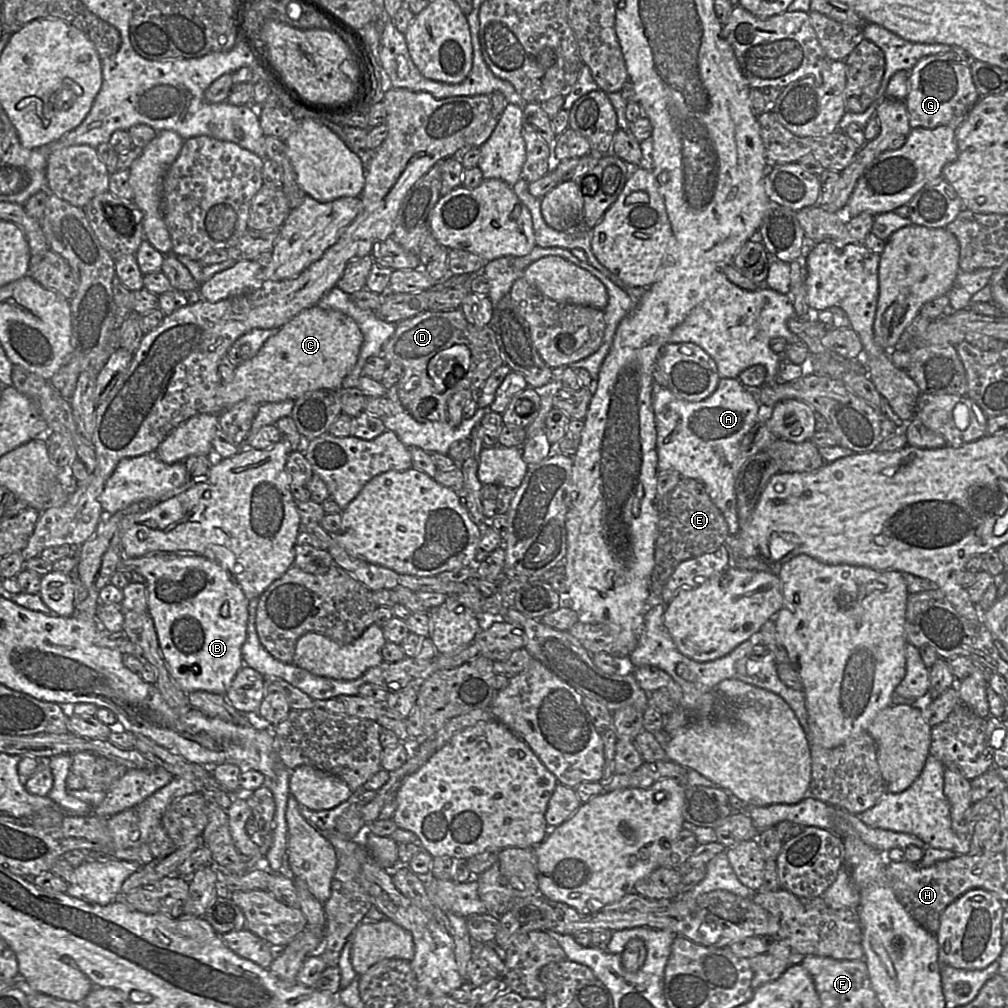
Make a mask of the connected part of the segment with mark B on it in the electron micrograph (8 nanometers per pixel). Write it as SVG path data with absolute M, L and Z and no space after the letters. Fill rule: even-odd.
M155 553L137 558L125 558L123 556L117 566L117 570L139 573L145 578L145 586L147 589L147 613L153 619L161 652L167 663L169 674L177 686L185 693L202 690L224 695L237 672L244 666L241 648L247 638L249 613L249 599L245 596L243 590L234 579L232 572L225 570L220 563L215 560L209 560L204 556L196 554L180 553Z

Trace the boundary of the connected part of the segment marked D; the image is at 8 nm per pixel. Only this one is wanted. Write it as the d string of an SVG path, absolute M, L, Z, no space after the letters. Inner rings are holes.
M461 308L450 311L426 310L411 318L399 321L396 324L395 332L383 345L381 356L387 362L396 362L401 366L402 375L397 383L398 397L407 412L421 423L447 421L447 402L449 398L461 390L479 391L490 375L503 364L495 333L490 324L482 328L475 327L466 320ZM453 345L464 345L469 349L471 353L469 367L465 372L460 368L462 365L458 368L452 366L452 374L444 375L446 379L443 380L443 384L441 384L441 387L437 386L440 384L437 384L437 377L434 375L435 365L432 365L429 369L428 363L436 354Z

